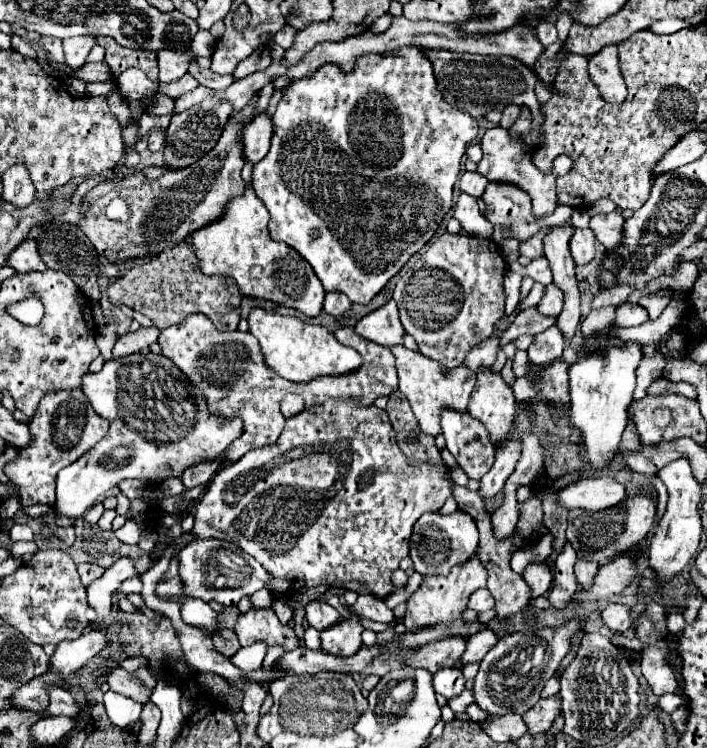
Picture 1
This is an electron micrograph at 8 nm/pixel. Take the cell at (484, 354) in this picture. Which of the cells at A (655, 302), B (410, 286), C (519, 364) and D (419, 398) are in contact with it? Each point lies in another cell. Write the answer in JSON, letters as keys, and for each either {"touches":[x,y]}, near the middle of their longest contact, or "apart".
{"A":"apart","B":{"touches":[474,347]},"C":"apart","D":{"touches":[469,369]}}

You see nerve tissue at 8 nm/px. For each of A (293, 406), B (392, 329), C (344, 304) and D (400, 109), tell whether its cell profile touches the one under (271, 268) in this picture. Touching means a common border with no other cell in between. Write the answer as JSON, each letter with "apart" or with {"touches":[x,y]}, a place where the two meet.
{"A":"apart","B":"apart","C":{"touches":[323,300]},"D":{"touches":[285,242]}}

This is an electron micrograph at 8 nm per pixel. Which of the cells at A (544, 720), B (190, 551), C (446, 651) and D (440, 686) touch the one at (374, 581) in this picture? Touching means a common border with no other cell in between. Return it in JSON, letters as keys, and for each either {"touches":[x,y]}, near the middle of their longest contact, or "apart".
{"A":"apart","B":{"touches":[241,550]},"C":"apart","D":"apart"}

